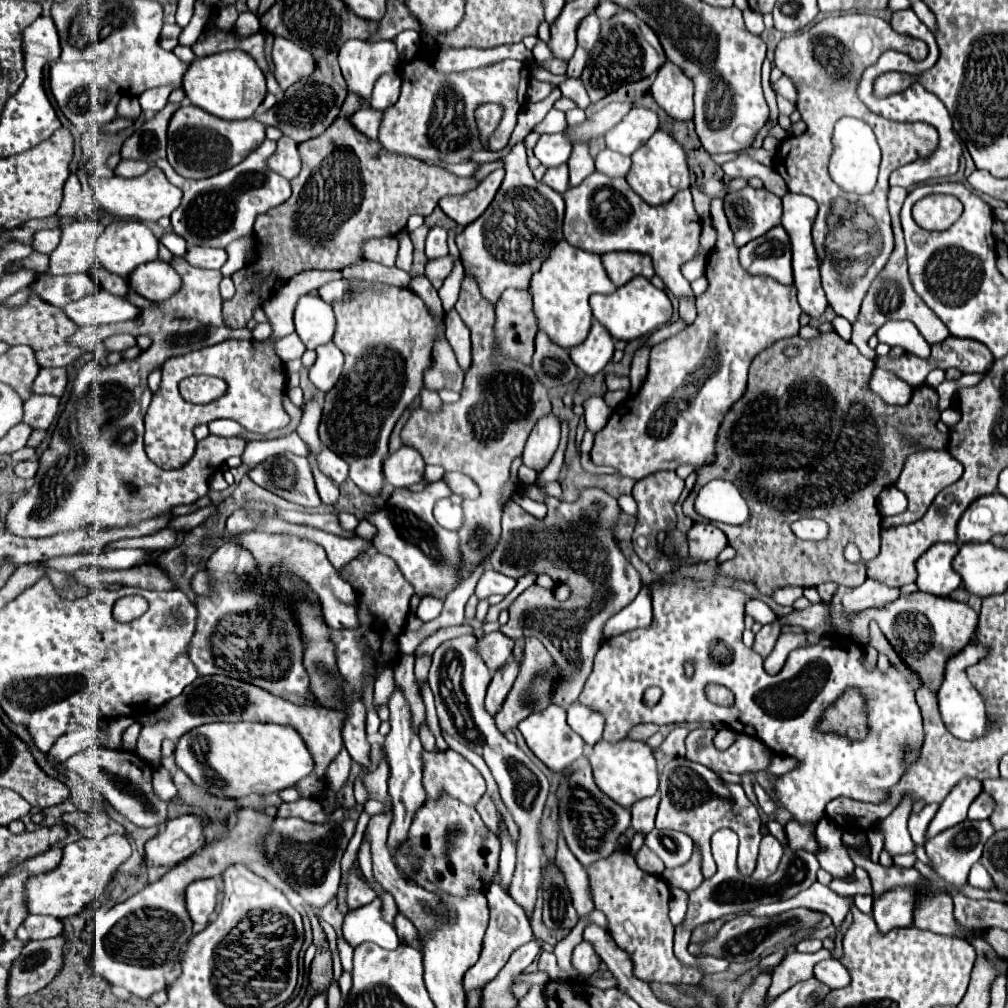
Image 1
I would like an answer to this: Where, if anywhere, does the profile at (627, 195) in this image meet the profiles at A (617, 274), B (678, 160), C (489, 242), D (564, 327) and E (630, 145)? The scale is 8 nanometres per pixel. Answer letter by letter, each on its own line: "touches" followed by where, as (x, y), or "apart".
A: touches (634, 251)
B: touches (647, 201)
C: touches (563, 216)
D: touches (581, 247)
E: apart

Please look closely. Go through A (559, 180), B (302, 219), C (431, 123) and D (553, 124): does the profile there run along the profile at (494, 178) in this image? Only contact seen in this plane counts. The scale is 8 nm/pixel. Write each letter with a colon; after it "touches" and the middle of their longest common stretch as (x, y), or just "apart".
A: apart
B: touches (457, 193)
C: apart
D: apart

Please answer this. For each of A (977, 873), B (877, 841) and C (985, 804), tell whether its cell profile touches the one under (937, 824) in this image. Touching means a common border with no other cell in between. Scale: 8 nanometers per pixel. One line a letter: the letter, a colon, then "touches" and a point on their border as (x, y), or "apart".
A: apart
B: apart
C: touches (971, 804)

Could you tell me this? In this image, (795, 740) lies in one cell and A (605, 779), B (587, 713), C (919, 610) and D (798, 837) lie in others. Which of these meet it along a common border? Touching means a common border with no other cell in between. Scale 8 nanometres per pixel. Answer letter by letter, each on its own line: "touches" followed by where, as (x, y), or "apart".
A: touches (614, 741)
B: touches (599, 711)
C: touches (915, 674)
D: touches (802, 824)

